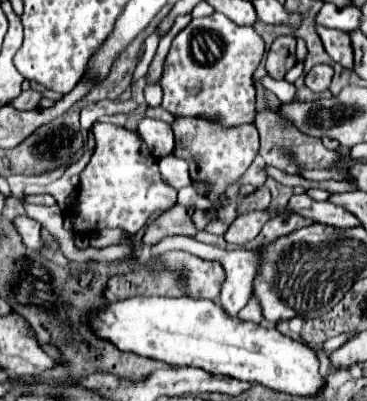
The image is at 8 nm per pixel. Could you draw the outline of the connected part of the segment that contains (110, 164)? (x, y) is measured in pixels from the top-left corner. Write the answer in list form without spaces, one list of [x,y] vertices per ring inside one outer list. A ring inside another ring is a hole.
[[[96,121],[90,129],[96,147],[88,165],[80,171],[80,185],[74,205],[66,209],[66,217],[74,225],[74,233],[92,237],[100,229],[126,229],[138,233],[156,211],[166,211],[176,205],[176,191],[168,187],[158,171],[156,159],[146,159],[140,153],[142,139],[136,131],[120,125]]]

